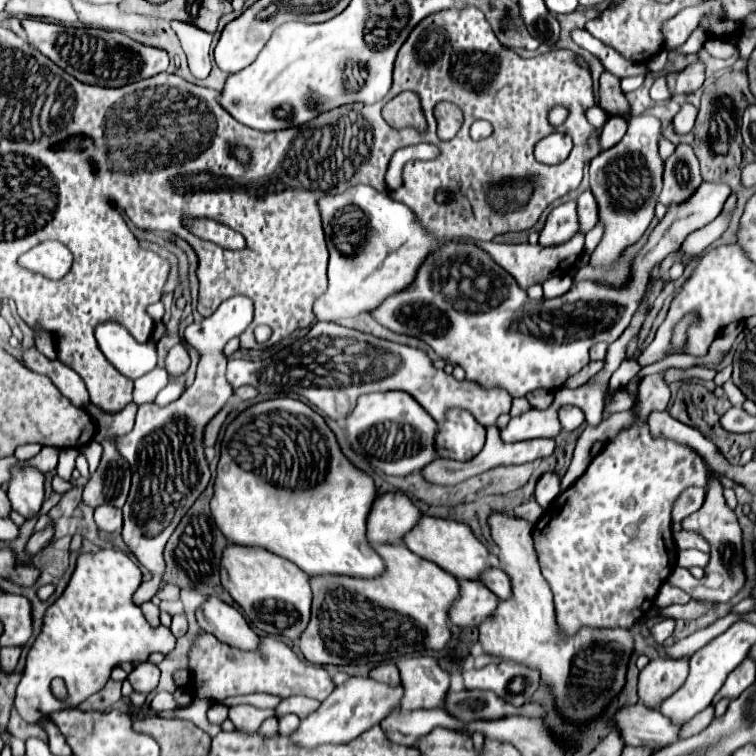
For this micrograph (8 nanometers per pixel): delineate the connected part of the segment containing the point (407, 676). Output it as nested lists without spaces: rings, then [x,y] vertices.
[[[403,657],[397,661],[405,695],[403,711],[439,707],[449,689],[449,673],[443,671],[433,657]]]

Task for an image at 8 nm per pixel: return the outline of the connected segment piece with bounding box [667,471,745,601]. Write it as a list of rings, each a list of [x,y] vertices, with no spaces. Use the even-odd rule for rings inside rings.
[[[709,471],[707,475],[707,493],[705,493],[705,501],[701,505],[699,511],[687,515],[681,521],[681,527],[687,531],[697,531],[701,533],[709,545],[711,545],[711,559],[705,567],[705,575],[703,579],[695,579],[689,571],[685,569],[673,569],[673,573],[669,575],[667,583],[689,593],[693,599],[705,599],[705,601],[729,601],[745,583],[745,573],[743,573],[743,545],[741,545],[741,529],[737,523],[735,513],[725,505],[723,499],[723,491],[719,491],[721,483],[719,479],[713,477],[713,473]]]

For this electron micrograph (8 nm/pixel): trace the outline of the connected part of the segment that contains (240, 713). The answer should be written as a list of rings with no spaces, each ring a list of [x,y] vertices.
[[[237,705],[229,707],[229,719],[235,723],[237,729],[243,731],[257,731],[265,717],[273,717],[274,709],[257,709],[253,705]]]

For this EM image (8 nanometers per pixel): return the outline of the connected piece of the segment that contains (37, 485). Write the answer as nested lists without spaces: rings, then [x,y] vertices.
[[[33,467],[29,469],[13,469],[13,477],[9,481],[9,501],[11,507],[21,513],[25,519],[31,519],[39,513],[43,497],[45,497],[45,475],[35,471]]]

